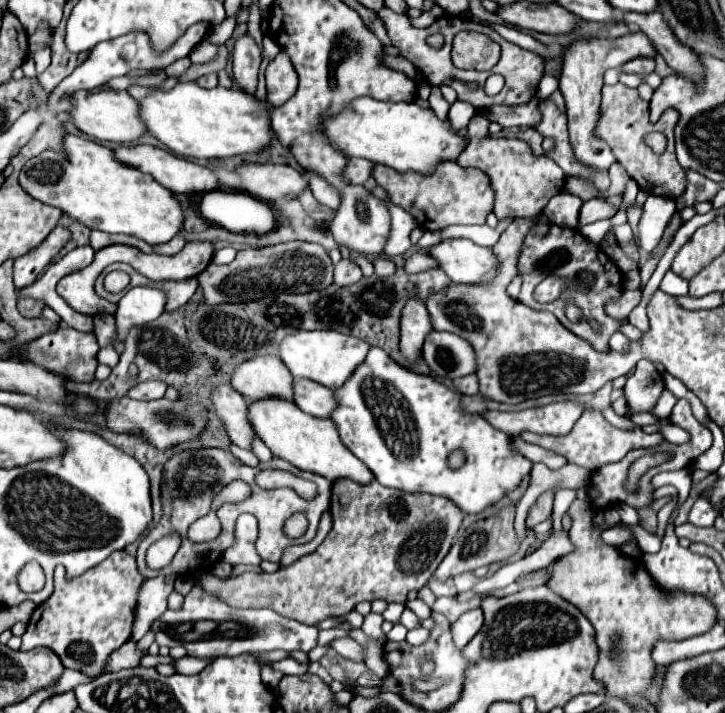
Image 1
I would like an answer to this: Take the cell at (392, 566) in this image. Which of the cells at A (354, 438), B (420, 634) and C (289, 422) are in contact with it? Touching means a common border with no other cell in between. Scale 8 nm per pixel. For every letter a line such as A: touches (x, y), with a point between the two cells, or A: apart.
A: touches (422, 492)
B: apart
C: touches (354, 481)

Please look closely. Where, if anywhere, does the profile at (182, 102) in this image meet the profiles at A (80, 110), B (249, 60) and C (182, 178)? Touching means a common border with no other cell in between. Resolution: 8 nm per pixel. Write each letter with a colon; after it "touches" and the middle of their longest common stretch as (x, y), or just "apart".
A: touches (142, 118)
B: touches (244, 90)
C: touches (182, 156)

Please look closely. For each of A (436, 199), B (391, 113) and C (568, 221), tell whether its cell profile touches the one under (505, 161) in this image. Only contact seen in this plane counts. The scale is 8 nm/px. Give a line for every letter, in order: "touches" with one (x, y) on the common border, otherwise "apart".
A: touches (486, 175)
B: touches (461, 153)
C: touches (550, 199)

